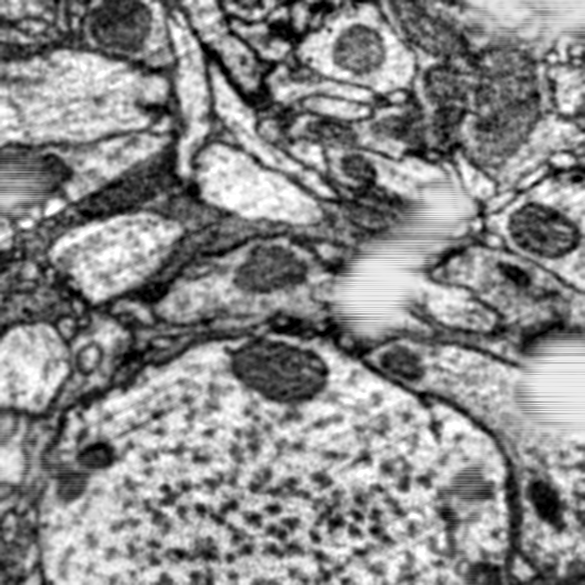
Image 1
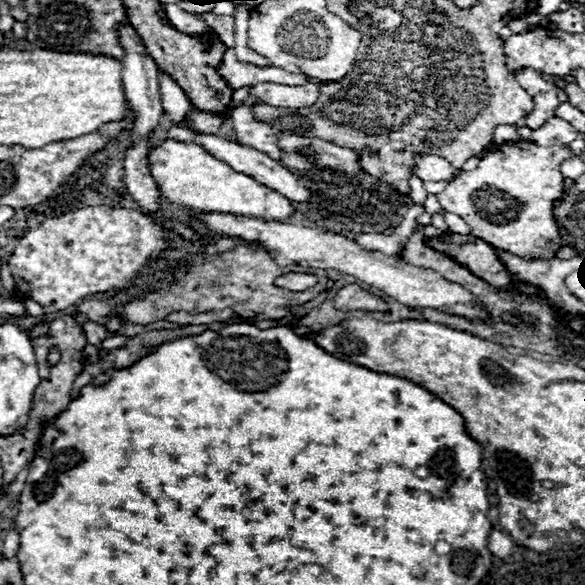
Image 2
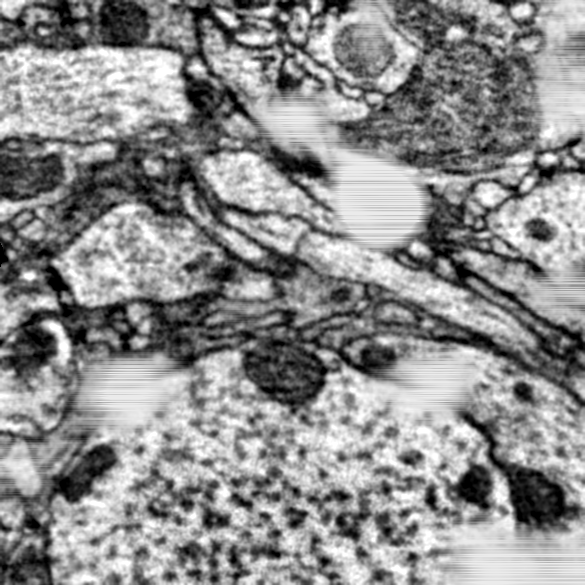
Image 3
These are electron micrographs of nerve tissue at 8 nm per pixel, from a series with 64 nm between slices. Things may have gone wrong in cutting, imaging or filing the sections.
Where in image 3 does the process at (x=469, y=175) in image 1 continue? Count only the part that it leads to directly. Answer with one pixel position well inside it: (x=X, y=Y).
(x=490, y=195)

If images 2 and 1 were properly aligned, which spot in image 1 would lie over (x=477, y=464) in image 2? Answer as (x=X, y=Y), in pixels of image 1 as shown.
(x=506, y=488)

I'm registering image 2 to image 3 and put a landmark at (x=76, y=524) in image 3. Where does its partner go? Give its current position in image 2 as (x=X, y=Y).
(x=50, y=527)

